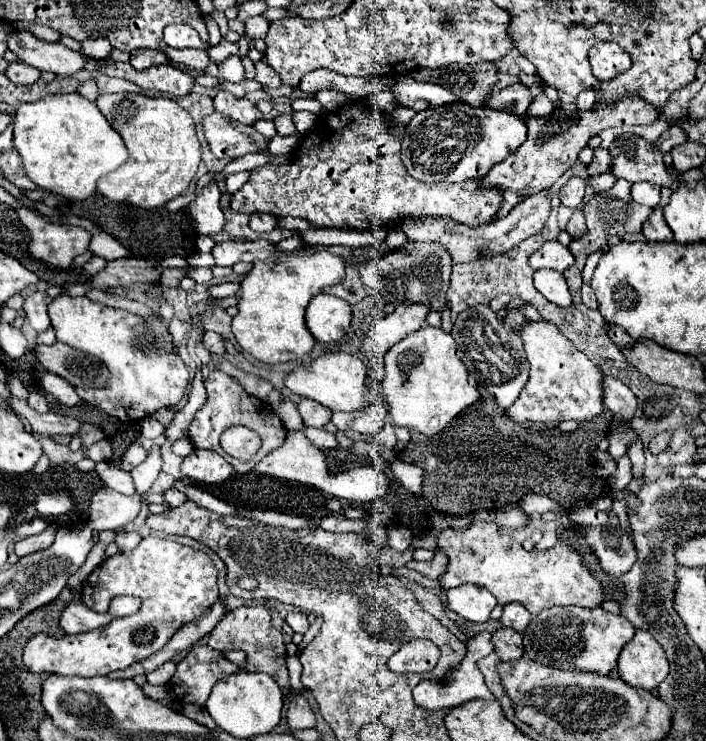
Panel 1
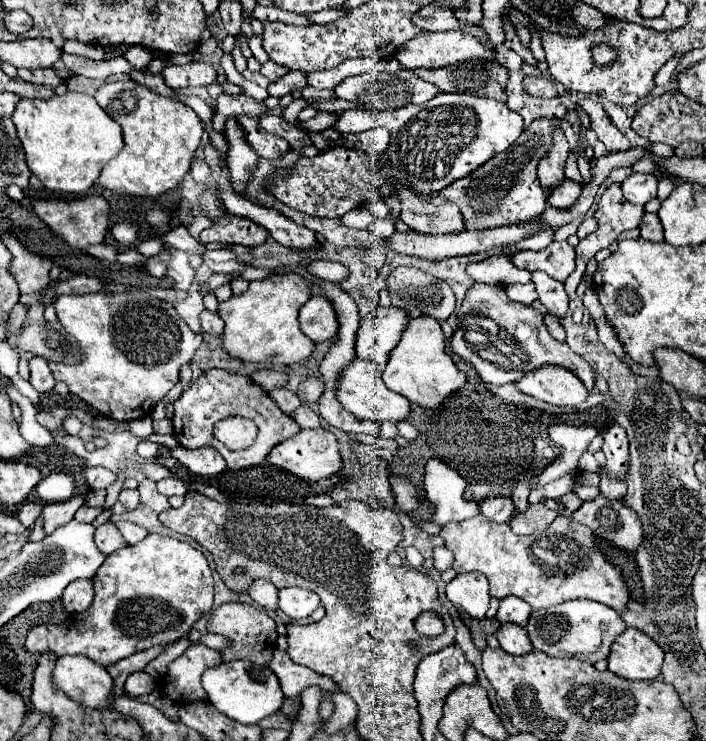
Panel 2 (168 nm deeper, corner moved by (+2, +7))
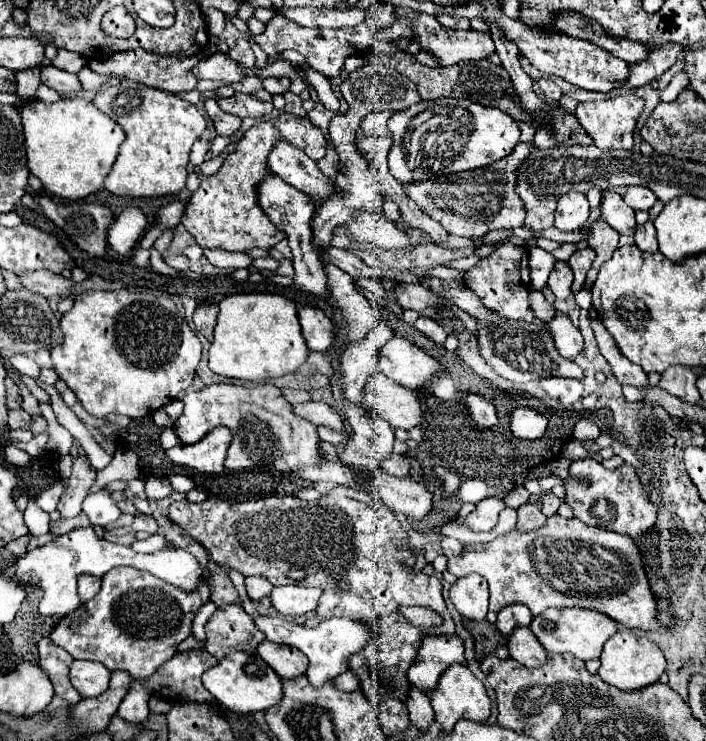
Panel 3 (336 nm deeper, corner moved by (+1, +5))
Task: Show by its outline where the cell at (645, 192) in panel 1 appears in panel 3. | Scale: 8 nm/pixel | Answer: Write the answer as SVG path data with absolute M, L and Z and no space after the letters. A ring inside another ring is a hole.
M629 186L623 200L633 210L649 210L657 202L655 194L649 188L643 188L643 186Z

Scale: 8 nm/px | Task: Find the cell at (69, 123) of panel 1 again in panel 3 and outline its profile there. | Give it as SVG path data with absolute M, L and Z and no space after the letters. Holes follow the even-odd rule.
M61 98L53 104L31 100L21 106L19 114L23 120L23 134L27 146L27 168L33 176L37 176L43 182L43 188L49 194L75 202L89 194L95 194L103 186L103 180L117 158L119 146L125 140L125 134L119 124L109 120L93 102L87 102L83 98Z

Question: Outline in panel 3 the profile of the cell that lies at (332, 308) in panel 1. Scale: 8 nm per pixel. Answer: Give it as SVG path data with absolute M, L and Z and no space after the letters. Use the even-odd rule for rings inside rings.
M303 306L299 310L299 322L311 352L325 352L333 344L333 324L321 308Z

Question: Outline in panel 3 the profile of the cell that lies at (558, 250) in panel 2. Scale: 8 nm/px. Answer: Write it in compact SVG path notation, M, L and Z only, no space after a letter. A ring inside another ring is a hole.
M555 262L553 272L549 274L549 288L557 298L571 296L571 284L573 284L573 272L569 270L567 262Z

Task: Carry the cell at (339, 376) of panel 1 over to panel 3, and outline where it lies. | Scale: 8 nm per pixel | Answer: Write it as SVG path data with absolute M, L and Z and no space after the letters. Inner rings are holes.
M373 374L365 390L365 406L387 420L393 430L411 430L423 422L417 390L409 390L383 374Z

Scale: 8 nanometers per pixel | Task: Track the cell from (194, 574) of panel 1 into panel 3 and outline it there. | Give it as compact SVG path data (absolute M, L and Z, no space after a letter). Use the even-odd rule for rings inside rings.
M113 568L103 576L101 590L95 598L85 602L75 612L63 616L55 630L51 632L51 640L67 650L75 660L95 660L107 666L111 672L123 670L129 672L131 678L147 678L151 676L165 660L169 660L177 652L177 644L183 642L187 636L191 636L191 622L197 614L197 610L209 600L209 588L207 584L201 586L195 592L183 592L175 588L173 584L137 570L137 568Z

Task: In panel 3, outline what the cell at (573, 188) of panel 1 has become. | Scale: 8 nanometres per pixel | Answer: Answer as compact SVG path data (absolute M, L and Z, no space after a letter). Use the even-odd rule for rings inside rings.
M571 190L569 194L561 196L555 210L555 228L563 232L581 230L589 218L589 204L585 194Z

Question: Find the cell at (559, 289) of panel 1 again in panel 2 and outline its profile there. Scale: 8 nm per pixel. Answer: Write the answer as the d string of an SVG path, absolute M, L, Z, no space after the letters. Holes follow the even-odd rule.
M532 272L532 282L538 292L538 300L548 308L550 314L562 318L568 312L568 294L564 292L564 284L552 280L546 272Z

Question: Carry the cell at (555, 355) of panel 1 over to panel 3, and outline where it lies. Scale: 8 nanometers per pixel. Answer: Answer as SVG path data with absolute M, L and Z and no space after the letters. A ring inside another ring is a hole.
M545 378L541 380L541 388L565 406L573 406L577 400L581 400L583 394L583 384L579 380L569 378Z

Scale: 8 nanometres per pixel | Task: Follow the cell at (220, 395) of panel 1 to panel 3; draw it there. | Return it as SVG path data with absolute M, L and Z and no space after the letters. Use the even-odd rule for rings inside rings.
M211 384L199 392L189 392L183 398L183 404L185 404L183 414L177 418L173 426L173 430L177 432L183 444L199 442L207 432L211 432L217 426L225 426L231 430L233 440L231 440L224 462L226 470L239 471L261 466L261 468L273 468L279 472L295 472L301 466L315 466L317 462L321 462L321 448L319 448L321 438L317 436L317 426L297 416L293 412L293 406L283 398L281 390L275 388L273 384L261 384L255 388L243 388L243 386L233 386L233 384Z

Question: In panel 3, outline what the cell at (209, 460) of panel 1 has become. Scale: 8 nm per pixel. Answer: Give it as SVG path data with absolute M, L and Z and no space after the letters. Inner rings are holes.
M217 428L217 430L211 430L197 444L191 444L191 446L179 444L175 448L169 448L167 456L175 464L181 464L205 474L219 474L223 472L223 462L225 462L229 442L231 442L231 432L227 428Z

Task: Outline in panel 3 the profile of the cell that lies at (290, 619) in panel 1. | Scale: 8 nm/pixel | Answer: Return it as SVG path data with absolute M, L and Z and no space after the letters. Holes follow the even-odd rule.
M299 584L277 586L271 592L273 608L283 616L303 616L317 608L321 590L319 588L305 588Z

